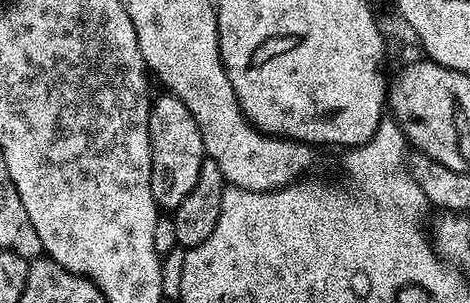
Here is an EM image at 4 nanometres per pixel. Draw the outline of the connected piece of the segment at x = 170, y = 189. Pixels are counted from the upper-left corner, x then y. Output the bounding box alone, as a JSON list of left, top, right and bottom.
[149,92,205,212]

